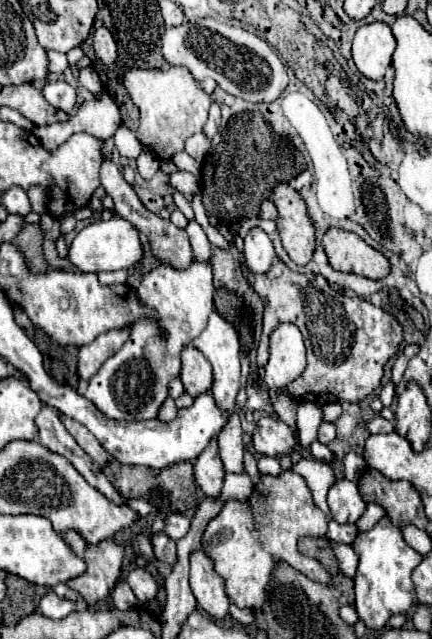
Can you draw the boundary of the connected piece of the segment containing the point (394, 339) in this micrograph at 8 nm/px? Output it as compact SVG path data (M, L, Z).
M275 257L271 269L263 275L251 275L253 289L265 303L263 335L257 349L257 361L269 359L269 337L281 323L299 327L307 347L307 367L287 389L295 399L325 405L331 401L361 401L375 391L383 377L383 367L403 341L403 329L395 317L361 297L337 293L323 275L291 271Z

